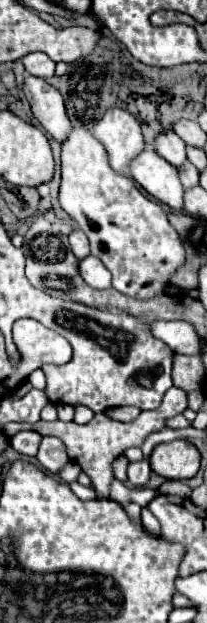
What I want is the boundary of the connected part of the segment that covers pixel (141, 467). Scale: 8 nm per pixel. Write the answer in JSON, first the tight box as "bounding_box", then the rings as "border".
{"bounding_box":[127,459,151,487],"border":[[[147,459],[137,461],[137,463],[129,463],[129,471],[127,471],[127,475],[129,475],[129,481],[131,481],[135,487],[143,487],[143,485],[147,485],[147,481],[149,481],[149,473],[151,473],[151,469],[149,469],[149,461],[147,461]]]}

